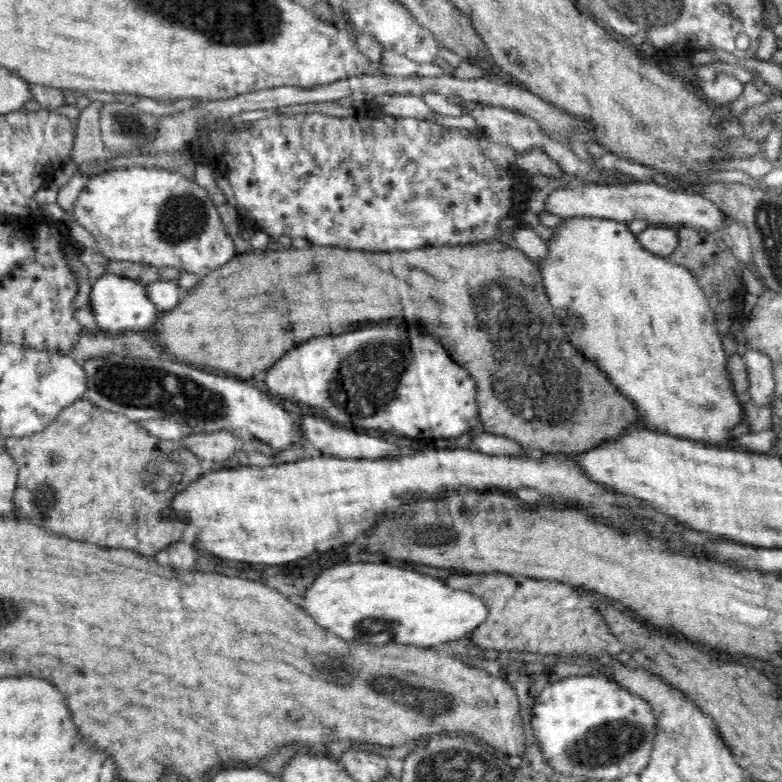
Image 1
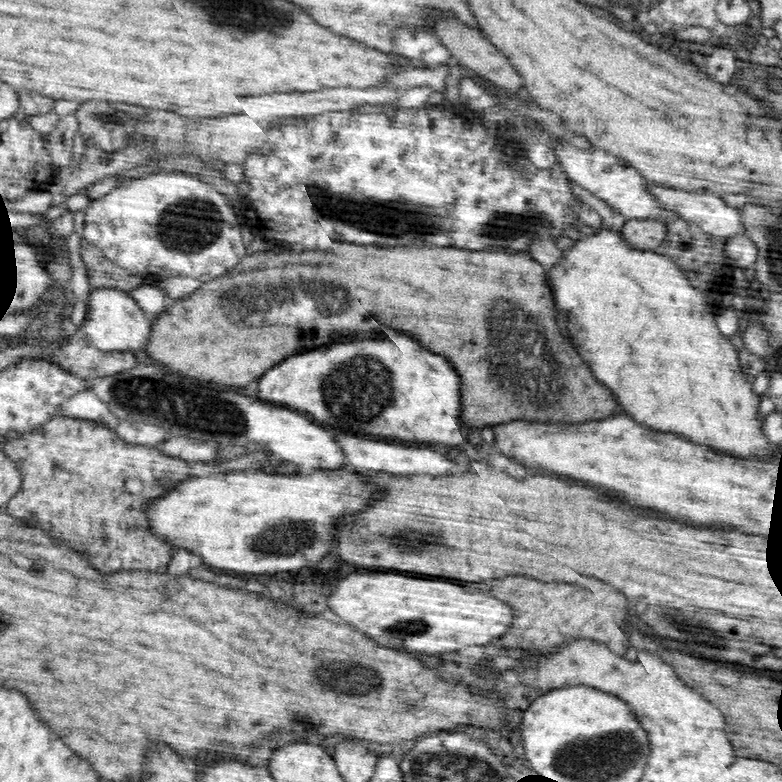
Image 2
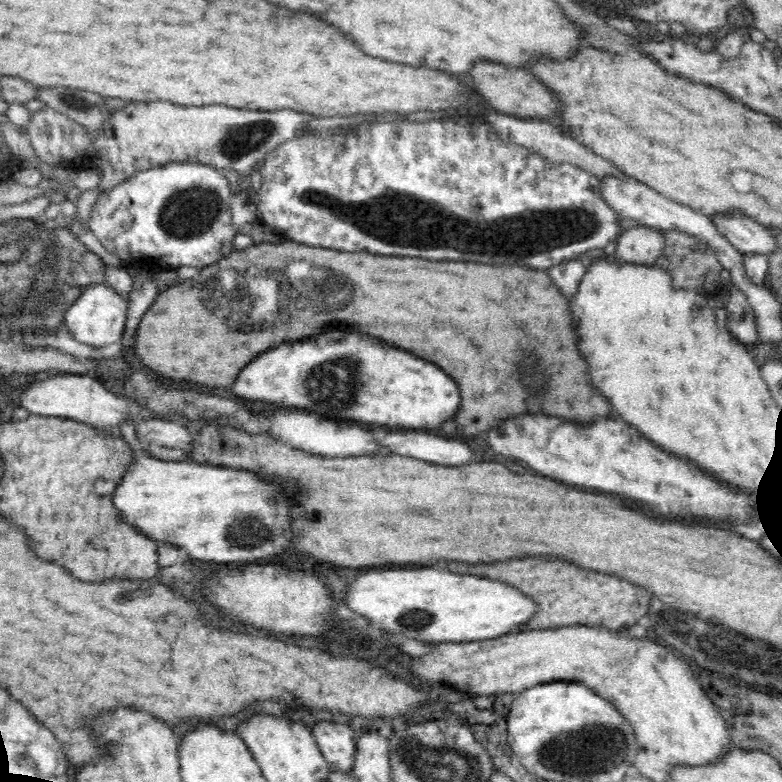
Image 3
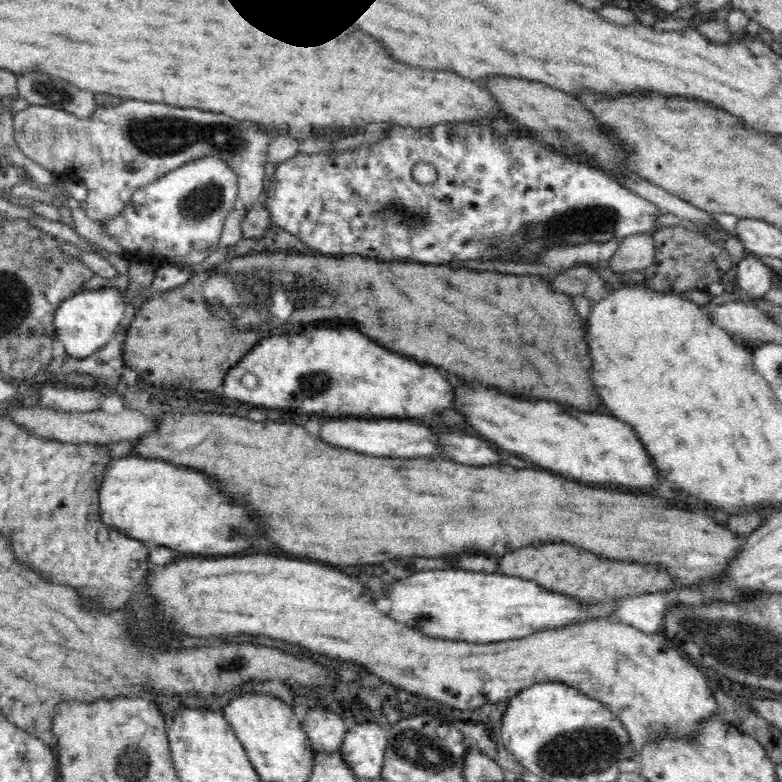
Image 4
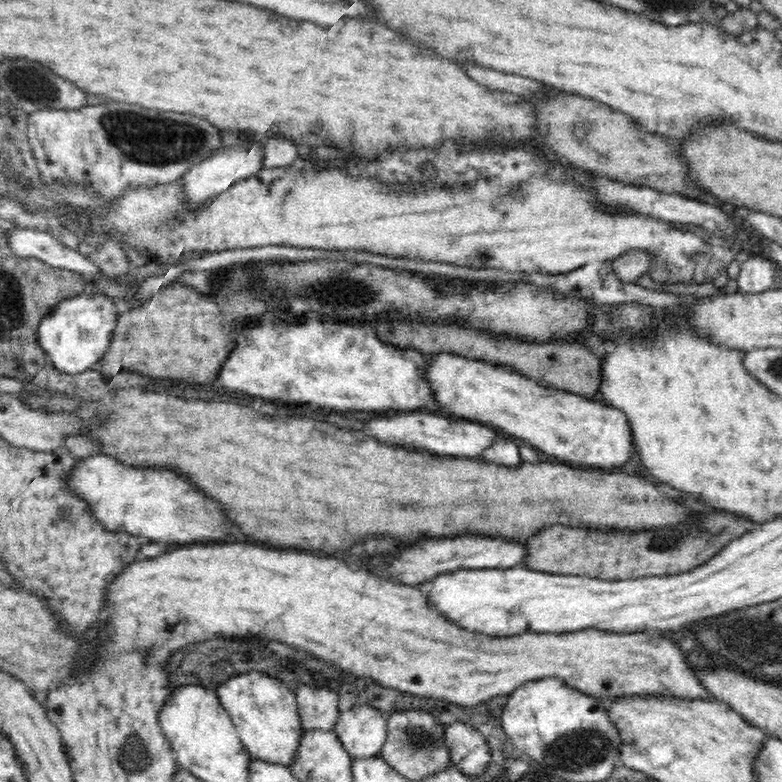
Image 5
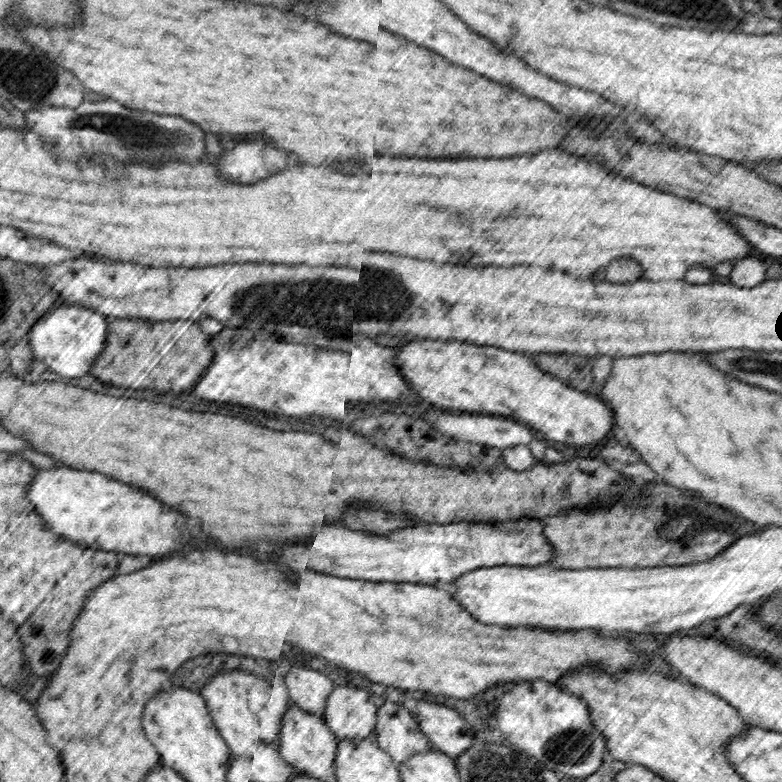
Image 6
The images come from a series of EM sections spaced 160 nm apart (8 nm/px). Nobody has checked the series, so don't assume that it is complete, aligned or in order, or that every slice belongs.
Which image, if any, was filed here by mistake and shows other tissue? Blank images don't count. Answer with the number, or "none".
none

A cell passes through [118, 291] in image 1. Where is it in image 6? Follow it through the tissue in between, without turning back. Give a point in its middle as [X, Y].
[69, 340]

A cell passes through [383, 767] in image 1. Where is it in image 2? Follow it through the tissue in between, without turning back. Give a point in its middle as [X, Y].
[357, 766]

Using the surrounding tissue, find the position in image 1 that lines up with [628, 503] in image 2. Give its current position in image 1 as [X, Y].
[634, 511]

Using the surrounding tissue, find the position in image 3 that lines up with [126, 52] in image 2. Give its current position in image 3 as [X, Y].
[120, 44]

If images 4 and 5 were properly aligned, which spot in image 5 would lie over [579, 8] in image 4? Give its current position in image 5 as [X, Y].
[583, 3]

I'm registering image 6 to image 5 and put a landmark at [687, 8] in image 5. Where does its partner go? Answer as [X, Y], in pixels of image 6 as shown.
[685, 3]

